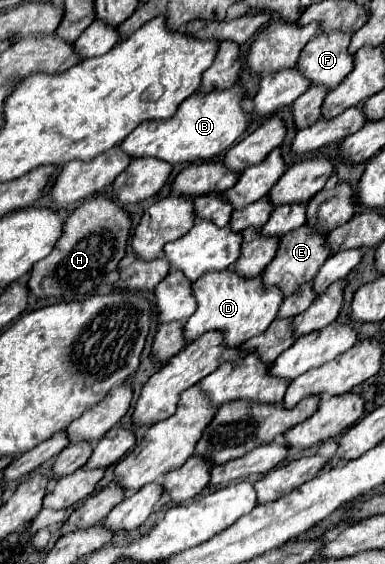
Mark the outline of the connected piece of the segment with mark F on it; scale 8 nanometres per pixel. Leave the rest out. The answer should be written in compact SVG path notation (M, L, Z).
M348 31L318 33L298 59L300 71L312 83L334 89L354 69L354 55L348 53L350 37L352 33Z

